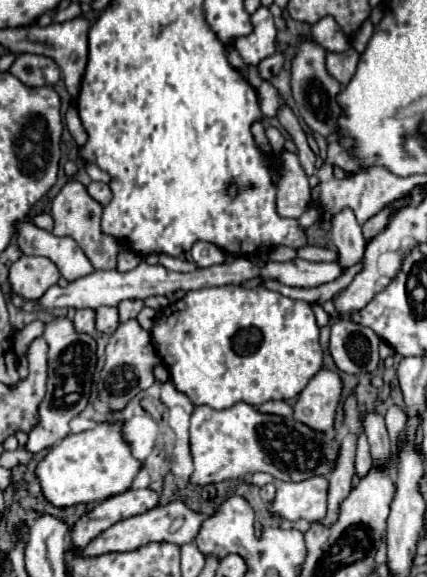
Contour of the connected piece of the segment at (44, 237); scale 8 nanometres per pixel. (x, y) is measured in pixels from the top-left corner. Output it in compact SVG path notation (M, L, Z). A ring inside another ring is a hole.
M20 222L16 224L16 228L18 228L20 250L28 256L50 258L68 282L74 282L76 278L82 278L94 272L90 260L86 258L86 254L80 250L80 246L72 238L68 236L58 238L52 232L36 228L30 222Z

